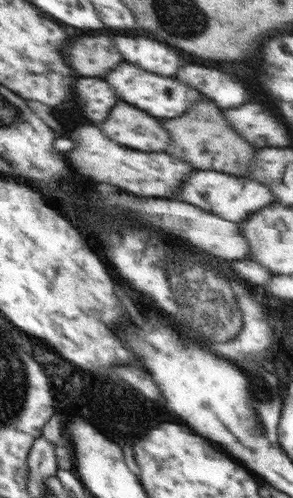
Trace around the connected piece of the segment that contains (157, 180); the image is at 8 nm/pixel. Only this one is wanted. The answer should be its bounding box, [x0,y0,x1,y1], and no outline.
[67,126,193,198]

